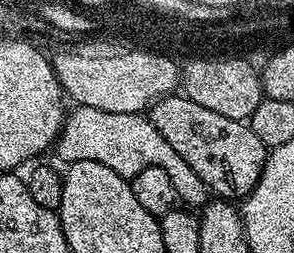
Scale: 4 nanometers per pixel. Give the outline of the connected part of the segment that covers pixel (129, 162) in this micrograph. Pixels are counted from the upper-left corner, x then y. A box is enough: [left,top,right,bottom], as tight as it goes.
[55,106,207,208]

